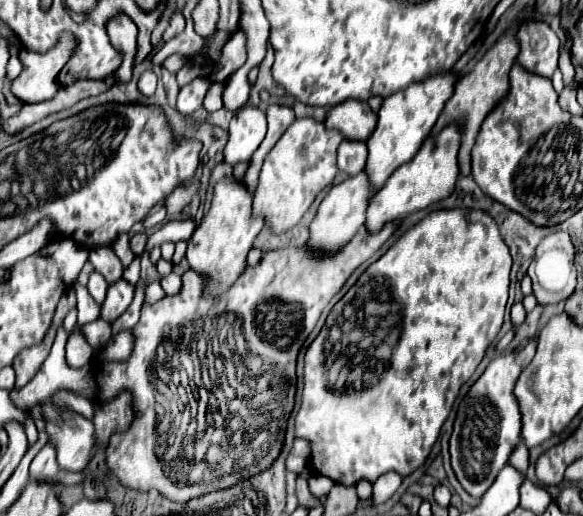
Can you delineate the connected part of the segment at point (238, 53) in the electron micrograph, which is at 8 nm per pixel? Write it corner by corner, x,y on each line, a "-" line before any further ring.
238,29
230,41
224,45
222,55
214,67
212,73
212,81
222,83
230,73
234,73
238,67
242,67
246,61
246,33
242,29

